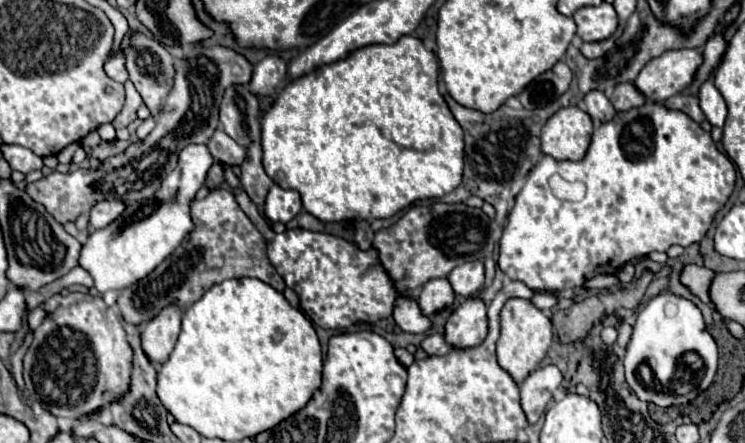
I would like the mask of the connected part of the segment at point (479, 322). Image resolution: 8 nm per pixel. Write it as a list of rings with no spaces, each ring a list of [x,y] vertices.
[[[472,296],[456,306],[452,316],[446,322],[446,340],[454,348],[472,348],[478,346],[488,334],[488,316],[486,304],[480,296]]]

